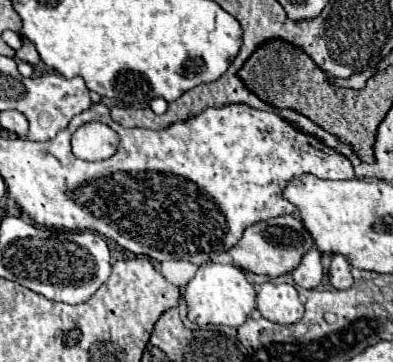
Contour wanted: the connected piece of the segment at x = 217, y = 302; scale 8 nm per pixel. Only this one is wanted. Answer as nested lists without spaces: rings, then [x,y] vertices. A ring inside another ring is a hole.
[[[216,262],[202,264],[194,274],[194,278],[188,282],[184,298],[188,304],[188,316],[198,326],[206,324],[240,326],[244,324],[248,314],[256,308],[254,286],[246,280],[242,268],[234,264],[216,264]]]

